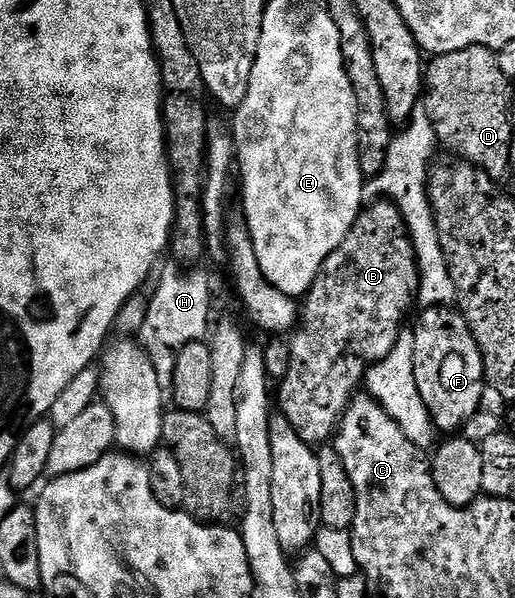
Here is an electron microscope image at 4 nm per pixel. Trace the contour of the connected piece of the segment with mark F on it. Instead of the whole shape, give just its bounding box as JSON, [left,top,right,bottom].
[411,306,487,433]

